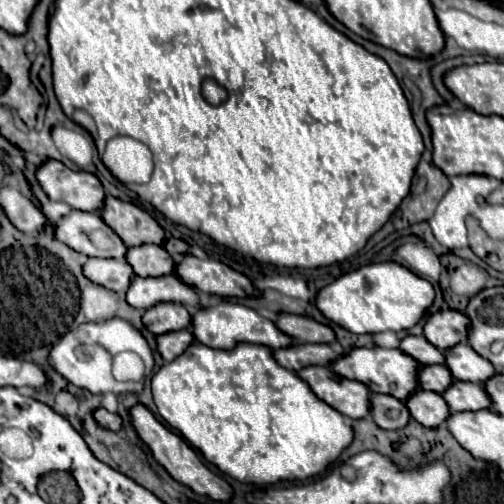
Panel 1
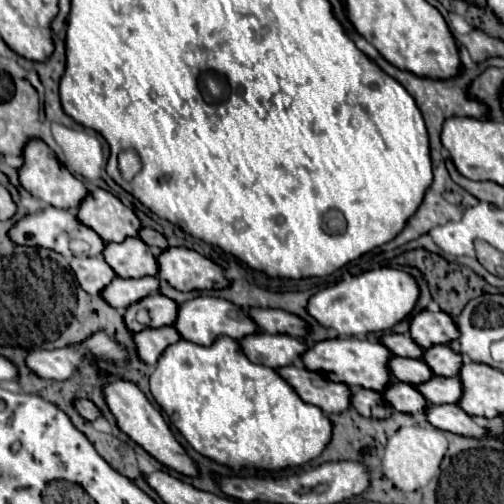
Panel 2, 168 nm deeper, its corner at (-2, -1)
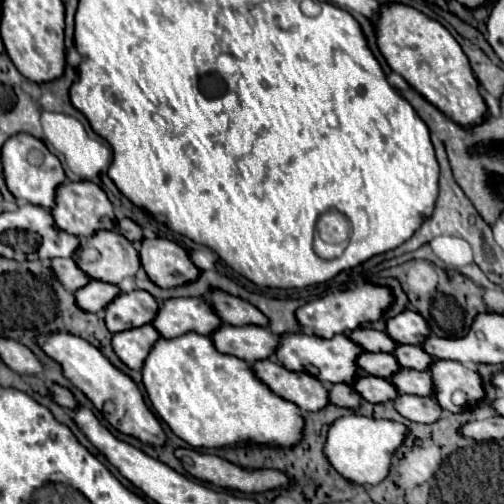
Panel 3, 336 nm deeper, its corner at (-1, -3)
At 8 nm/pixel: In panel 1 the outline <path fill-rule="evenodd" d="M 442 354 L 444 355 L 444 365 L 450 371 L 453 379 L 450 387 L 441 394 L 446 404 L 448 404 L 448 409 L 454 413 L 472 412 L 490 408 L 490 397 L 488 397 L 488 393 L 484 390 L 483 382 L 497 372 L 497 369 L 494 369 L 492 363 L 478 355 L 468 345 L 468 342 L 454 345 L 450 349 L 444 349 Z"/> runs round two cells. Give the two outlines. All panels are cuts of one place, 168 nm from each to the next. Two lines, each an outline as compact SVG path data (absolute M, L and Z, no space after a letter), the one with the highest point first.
M468 342L454 345L442 351L444 365L454 381L483 383L497 372L492 363L478 355Z
M452 381L450 387L441 396L454 412L472 412L490 408L490 397L484 390L483 383Z

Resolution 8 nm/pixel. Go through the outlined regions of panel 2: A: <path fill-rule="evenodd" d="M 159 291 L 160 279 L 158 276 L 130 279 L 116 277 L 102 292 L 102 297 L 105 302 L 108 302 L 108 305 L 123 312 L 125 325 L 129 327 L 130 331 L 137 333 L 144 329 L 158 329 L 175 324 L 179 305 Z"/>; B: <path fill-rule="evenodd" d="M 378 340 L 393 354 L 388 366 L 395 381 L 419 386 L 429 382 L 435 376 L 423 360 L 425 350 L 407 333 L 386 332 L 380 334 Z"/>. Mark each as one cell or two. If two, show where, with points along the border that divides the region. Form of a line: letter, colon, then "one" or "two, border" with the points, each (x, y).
A: two, border (158, 293), (154, 291), (146, 295), (135, 301), (123, 312)
B: two, border (393, 355), (408, 357), (422, 359)

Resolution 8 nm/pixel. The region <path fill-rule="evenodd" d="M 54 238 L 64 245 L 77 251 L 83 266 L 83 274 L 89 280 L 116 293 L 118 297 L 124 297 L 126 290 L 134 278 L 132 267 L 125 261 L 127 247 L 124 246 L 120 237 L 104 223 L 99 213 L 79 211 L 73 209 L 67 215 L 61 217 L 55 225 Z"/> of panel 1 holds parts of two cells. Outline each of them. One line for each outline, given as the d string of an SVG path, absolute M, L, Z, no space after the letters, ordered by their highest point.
M73 209L55 225L54 238L84 258L125 259L127 247L99 213Z
M87 258L82 259L83 274L89 280L124 297L134 278L132 267L125 259Z

